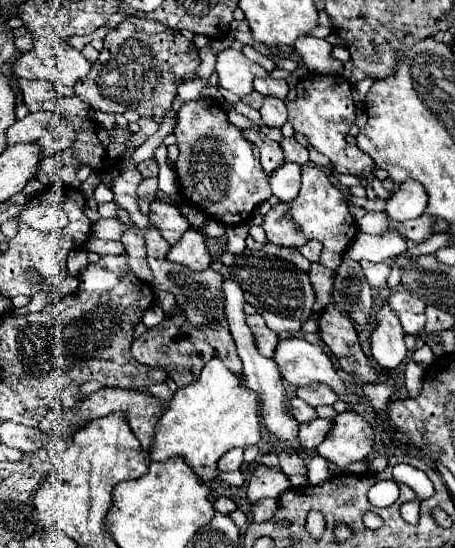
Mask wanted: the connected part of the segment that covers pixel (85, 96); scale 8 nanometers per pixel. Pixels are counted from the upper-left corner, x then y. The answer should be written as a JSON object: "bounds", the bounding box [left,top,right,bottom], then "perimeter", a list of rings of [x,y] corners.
{"bounds":[75,19,199,123],"perimeter":[[[125,19],[121,27],[109,31],[105,37],[105,45],[99,53],[99,59],[91,65],[89,75],[75,85],[75,95],[91,105],[95,111],[103,113],[125,113],[127,109],[137,111],[141,117],[155,119],[157,123],[163,121],[165,111],[171,107],[173,99],[177,97],[177,77],[193,77],[193,71],[199,67],[199,51],[193,41],[185,39],[179,31],[169,31],[167,27],[161,27],[161,23],[151,19]]]}

